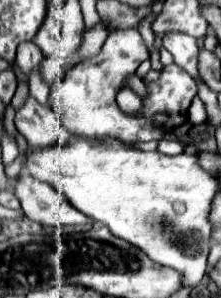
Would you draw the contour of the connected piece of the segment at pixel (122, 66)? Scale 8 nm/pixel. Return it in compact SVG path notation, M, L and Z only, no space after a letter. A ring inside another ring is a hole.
M121 29L109 33L101 51L95 57L79 61L71 73L57 85L59 93L51 93L53 107L59 113L63 127L73 135L85 137L115 137L123 143L159 140L163 130L158 124L146 119L133 119L123 113L115 100L115 91L125 85L125 77L147 59L147 45L137 29Z

